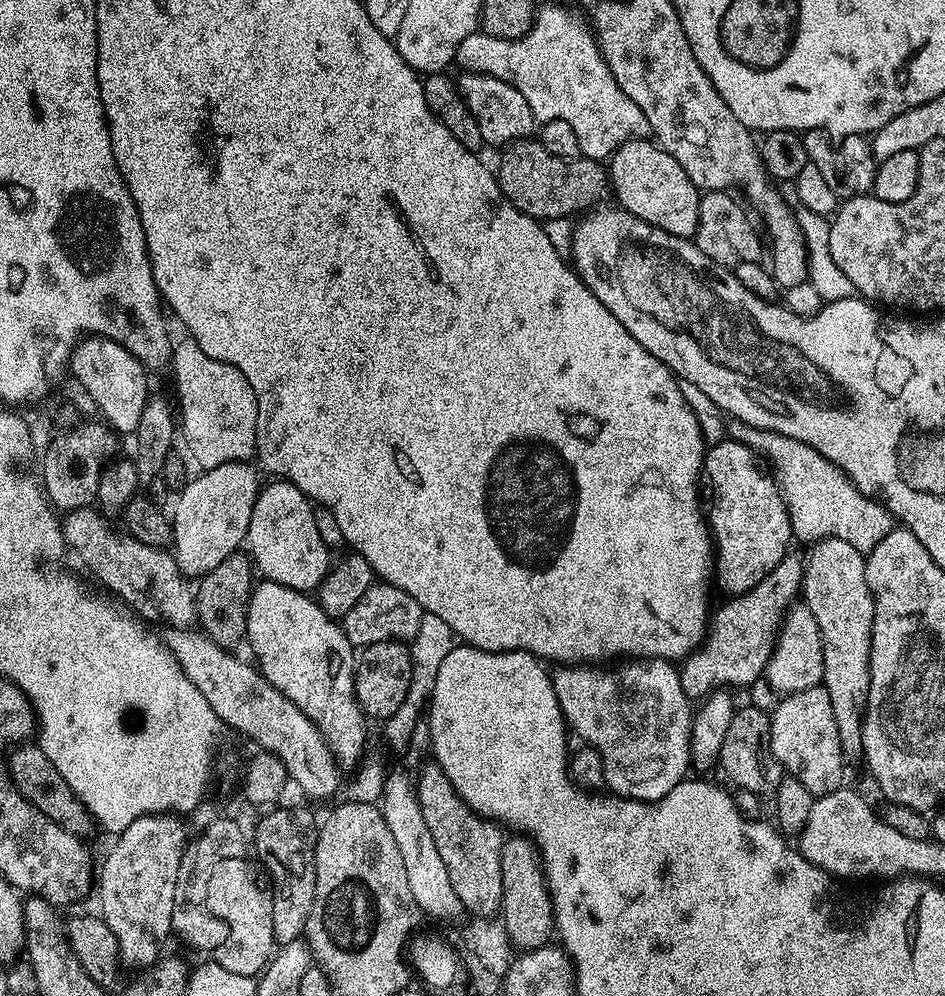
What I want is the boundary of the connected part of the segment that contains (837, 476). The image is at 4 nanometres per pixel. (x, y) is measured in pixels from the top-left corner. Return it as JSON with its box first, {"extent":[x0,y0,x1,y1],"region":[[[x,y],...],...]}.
{"extent":[725,417,894,554],"region":[[[732,417],[725,421],[725,435],[742,442],[745,449],[751,450],[753,453],[761,452],[776,467],[774,479],[780,486],[780,492],[784,495],[784,505],[788,508],[788,517],[792,523],[792,534],[797,541],[815,542],[826,536],[833,536],[840,538],[842,542],[848,542],[850,546],[854,546],[854,550],[867,554],[872,552],[874,546],[878,546],[878,542],[882,542],[882,538],[886,538],[886,534],[893,528],[894,517],[883,503],[879,499],[866,496],[858,491],[856,485],[849,480],[848,475],[840,469],[839,464],[832,464],[822,454],[818,454],[818,450],[789,436],[761,428],[752,428],[749,424],[744,424],[741,420]]]}

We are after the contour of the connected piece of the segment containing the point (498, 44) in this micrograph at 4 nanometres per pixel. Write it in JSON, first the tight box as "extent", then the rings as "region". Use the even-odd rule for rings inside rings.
{"extent":[455,4,650,162],"region":[[[552,4],[549,8],[542,7],[535,13],[535,20],[532,28],[525,36],[517,40],[493,40],[484,39],[476,40],[477,38],[469,39],[467,42],[459,44],[456,48],[455,59],[460,60],[461,69],[469,72],[485,72],[494,78],[498,78],[502,82],[506,82],[510,86],[514,86],[518,90],[518,94],[522,94],[522,98],[526,98],[526,102],[530,106],[533,116],[537,121],[543,122],[546,120],[561,120],[568,123],[569,126],[574,126],[574,135],[578,137],[578,146],[580,147],[580,156],[585,160],[598,160],[601,162],[607,161],[613,152],[622,147],[627,140],[634,140],[637,138],[644,138],[649,135],[650,129],[646,122],[646,114],[642,114],[642,110],[638,110],[638,106],[634,106],[634,102],[628,97],[624,91],[618,86],[618,82],[610,74],[610,70],[606,66],[603,54],[600,53],[600,45],[596,42],[596,37],[589,30],[589,27],[579,20],[574,13],[568,8],[559,8],[558,5]]]}

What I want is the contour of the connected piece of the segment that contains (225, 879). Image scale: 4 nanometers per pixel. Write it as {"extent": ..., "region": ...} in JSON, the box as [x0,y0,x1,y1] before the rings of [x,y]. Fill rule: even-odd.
{"extent":[208,859,274,977],"region":[[[250,859],[224,860],[214,867],[209,882],[208,910],[229,930],[229,936],[214,951],[215,963],[230,970],[230,974],[255,977],[264,971],[274,952],[272,889],[269,877],[261,871],[255,859]]]}

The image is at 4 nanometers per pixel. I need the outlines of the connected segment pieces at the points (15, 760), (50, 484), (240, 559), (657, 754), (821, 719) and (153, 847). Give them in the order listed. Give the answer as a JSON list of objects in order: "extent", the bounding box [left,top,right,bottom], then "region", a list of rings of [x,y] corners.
[{"extent":[6,742,98,838],"region":[[[24,742],[13,747],[6,763],[12,785],[54,823],[60,824],[67,832],[73,832],[75,836],[81,838],[88,838],[92,831],[97,831],[98,825],[88,813],[88,808],[73,794],[70,786],[62,778],[62,774],[58,774],[58,770],[40,749],[39,743]]]},{"extent":[40,420,117,511],"region":[[[96,420],[79,423],[58,435],[42,458],[40,480],[45,497],[57,511],[87,508],[96,500],[101,470],[115,455],[117,435],[106,424]]]},{"extent":[194,550,254,650],"region":[[[233,550],[226,559],[218,562],[214,570],[199,577],[194,588],[196,618],[204,635],[210,637],[217,646],[229,650],[245,639],[246,618],[248,617],[248,598],[254,587],[254,565],[243,551]]]},{"extent":[551,658,694,800],"region":[[[636,658],[617,664],[620,665],[616,669],[600,668],[604,666],[557,667],[557,672],[551,673],[554,694],[567,727],[571,731],[573,728],[583,743],[597,748],[604,767],[604,783],[615,795],[630,800],[661,800],[689,775],[694,708],[682,690],[680,673],[673,661]]]},{"extent":[770,686,846,796],"region":[[[817,686],[785,695],[781,700],[784,701],[777,706],[776,713],[773,711],[770,716],[774,758],[778,758],[787,775],[798,778],[798,782],[802,782],[813,796],[825,796],[838,790],[845,783],[846,757],[838,738],[838,722],[834,722],[830,694],[823,686]]]},{"extent":[99,814,190,969],"region":[[[157,814],[143,816],[130,822],[130,826],[126,826],[126,830],[115,837],[116,845],[109,850],[104,865],[101,868],[99,865],[99,911],[114,934],[120,947],[121,961],[125,965],[133,964],[136,968],[141,967],[140,969],[151,965],[161,951],[160,939],[172,932],[171,907],[174,903],[174,884],[177,881],[178,864],[182,859],[184,847],[190,840],[190,833],[184,829],[184,824],[180,820],[183,819],[176,814]]]}]

